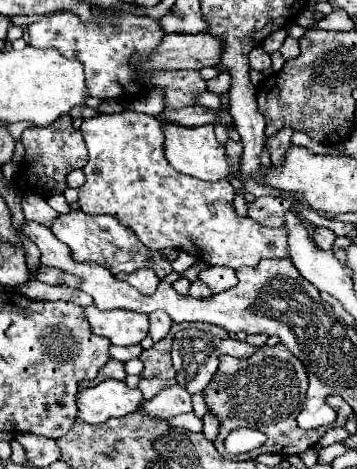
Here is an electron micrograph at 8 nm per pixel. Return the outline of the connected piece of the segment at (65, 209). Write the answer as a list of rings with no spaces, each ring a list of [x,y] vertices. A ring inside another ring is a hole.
[[[62,194],[52,195],[46,199],[47,203],[59,214],[67,214],[71,208]]]

